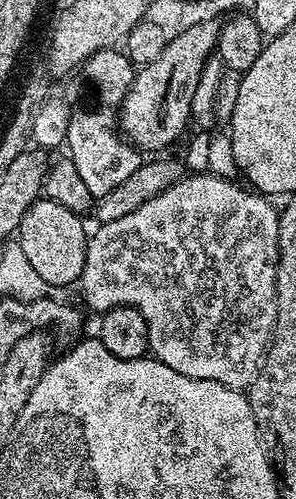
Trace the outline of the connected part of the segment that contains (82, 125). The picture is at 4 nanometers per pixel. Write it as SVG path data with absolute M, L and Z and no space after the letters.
M117 47L101 48L74 69L65 85L64 99L70 110L65 151L80 173L84 186L95 198L108 194L144 163L139 149L120 135L118 110L134 81L135 65Z

